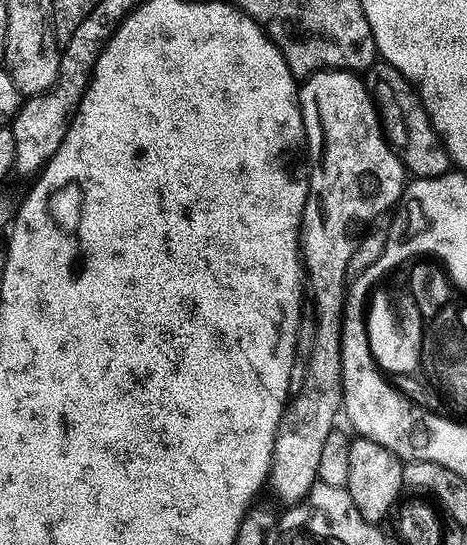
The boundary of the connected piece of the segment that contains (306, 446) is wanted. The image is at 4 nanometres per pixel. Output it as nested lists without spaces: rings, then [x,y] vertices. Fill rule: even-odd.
[[[319,70],[311,75],[298,87],[299,91],[299,107],[303,113],[303,136],[305,139],[305,154],[309,159],[309,173],[307,176],[307,199],[305,200],[305,212],[303,213],[303,225],[301,227],[301,257],[305,267],[305,282],[309,287],[309,298],[315,301],[315,339],[311,342],[311,359],[307,362],[307,375],[303,378],[303,387],[288,401],[287,408],[283,412],[283,419],[279,421],[279,431],[275,437],[275,447],[273,448],[273,456],[271,457],[271,472],[269,475],[269,484],[272,485],[276,492],[287,501],[287,504],[300,502],[305,495],[310,492],[312,486],[315,485],[319,473],[317,472],[317,464],[321,461],[321,448],[325,445],[325,439],[329,437],[329,432],[336,429],[335,412],[339,412],[343,403],[343,377],[341,376],[341,324],[343,323],[343,304],[347,300],[349,293],[349,277],[347,269],[349,268],[350,258],[357,253],[357,246],[351,239],[351,229],[358,222],[367,222],[370,218],[375,218],[378,214],[383,214],[387,209],[390,211],[392,207],[398,203],[403,196],[405,183],[408,181],[409,175],[403,168],[403,161],[391,149],[391,145],[387,142],[387,135],[383,132],[383,123],[379,121],[379,112],[375,109],[375,101],[371,99],[371,94],[367,90],[366,81],[358,73],[350,70]]]

